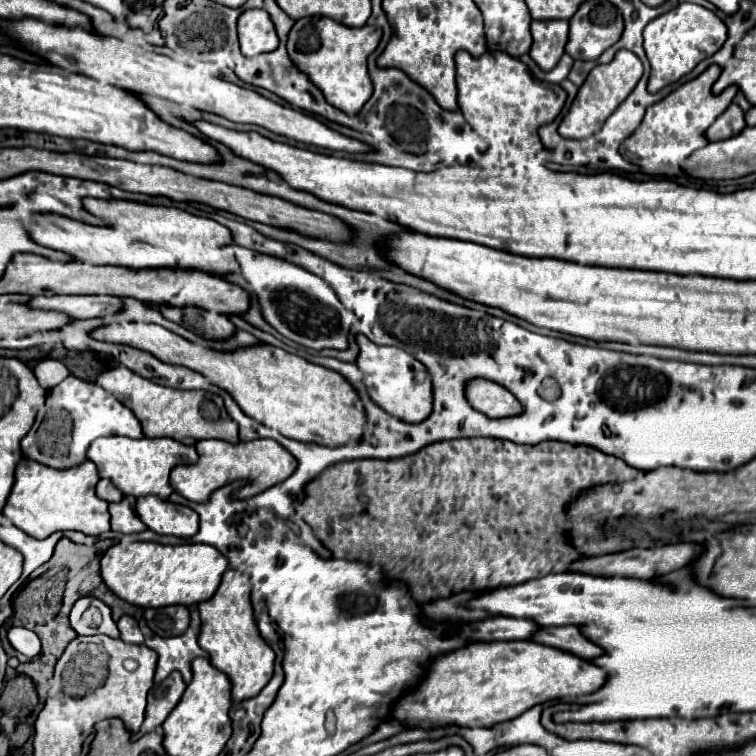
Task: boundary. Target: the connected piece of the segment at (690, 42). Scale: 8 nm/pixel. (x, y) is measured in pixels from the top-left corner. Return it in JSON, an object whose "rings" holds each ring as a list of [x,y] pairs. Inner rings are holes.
{"rings":[[[680,3],[676,9],[650,21],[644,29],[644,49],[652,67],[648,91],[656,93],[666,85],[676,83],[680,77],[690,73],[702,59],[714,55],[724,45],[726,37],[728,33],[724,21],[714,11],[694,3]]]}

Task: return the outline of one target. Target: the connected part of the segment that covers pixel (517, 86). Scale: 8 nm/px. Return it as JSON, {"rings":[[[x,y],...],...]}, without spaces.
{"rings":[[[468,51],[456,53],[456,85],[458,85],[458,105],[466,119],[466,123],[486,141],[490,141],[492,149],[508,149],[508,145],[526,147],[528,153],[540,151],[544,155],[544,147],[538,139],[538,127],[546,125],[556,119],[556,115],[562,111],[566,93],[560,85],[542,83],[534,79],[528,71],[528,67],[508,53],[496,51],[496,53],[484,53],[482,57],[472,57]]]}

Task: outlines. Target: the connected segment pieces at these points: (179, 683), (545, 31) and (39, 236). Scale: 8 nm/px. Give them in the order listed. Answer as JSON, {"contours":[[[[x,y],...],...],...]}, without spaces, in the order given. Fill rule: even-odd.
{"contours":[[[[178,671],[170,673],[162,683],[150,689],[148,705],[146,705],[146,721],[142,723],[138,737],[150,731],[160,731],[160,725],[170,715],[170,711],[178,705],[184,689],[186,683],[182,681],[182,675]]],[[[532,21],[532,49],[530,57],[542,71],[556,67],[564,55],[564,45],[568,41],[568,23],[566,21]]],[[[90,197],[82,203],[86,211],[114,223],[114,227],[94,227],[60,215],[44,215],[44,221],[42,217],[38,217],[30,225],[32,237],[44,247],[64,251],[90,265],[124,265],[132,269],[190,267],[202,269],[212,275],[236,273],[236,263],[220,257],[220,249],[234,243],[232,233],[212,219],[196,217],[176,207],[154,207],[134,201],[102,201]]]]}

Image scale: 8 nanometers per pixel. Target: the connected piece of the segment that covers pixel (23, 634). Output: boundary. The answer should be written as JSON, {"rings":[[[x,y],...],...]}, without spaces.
{"rings":[[[12,627],[8,631],[8,641],[10,641],[10,645],[16,651],[20,651],[22,655],[26,655],[30,659],[40,653],[40,639],[38,639],[38,635],[34,631],[24,629],[24,627]]]}

